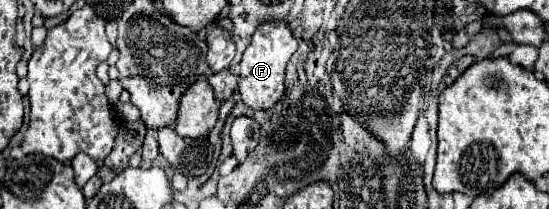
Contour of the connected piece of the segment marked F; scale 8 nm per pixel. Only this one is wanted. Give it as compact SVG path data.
M273 20L273 22L261 24L255 30L251 44L243 54L241 74L239 74L239 94L249 108L267 110L279 102L279 98L285 94L285 86L283 86L285 64L289 62L295 50L297 50L297 40L293 38L293 32L289 30L287 22Z

